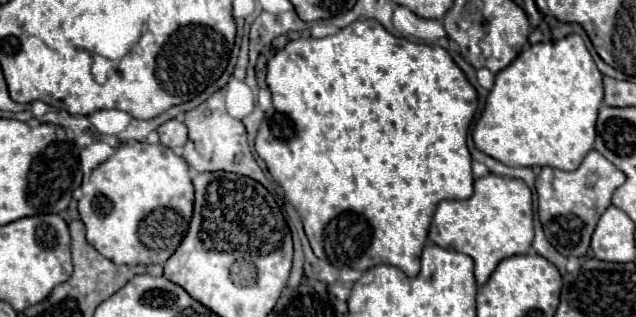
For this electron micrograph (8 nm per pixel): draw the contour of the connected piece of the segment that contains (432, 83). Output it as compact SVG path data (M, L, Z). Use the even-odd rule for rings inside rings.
M357 19L351 25L339 29L337 33L321 39L301 37L289 41L267 63L267 85L273 95L273 107L265 113L265 121L259 127L259 133L255 137L255 151L267 163L271 177L281 185L289 203L299 211L313 253L321 261L329 261L339 269L353 267L365 271L373 265L387 263L399 267L407 277L417 277L419 257L427 241L429 223L437 203L443 199L467 199L473 195L471 159L465 141L467 141L469 123L477 109L477 91L467 81L463 71L453 63L449 53L439 45L411 43L405 37L395 37L375 19Z

